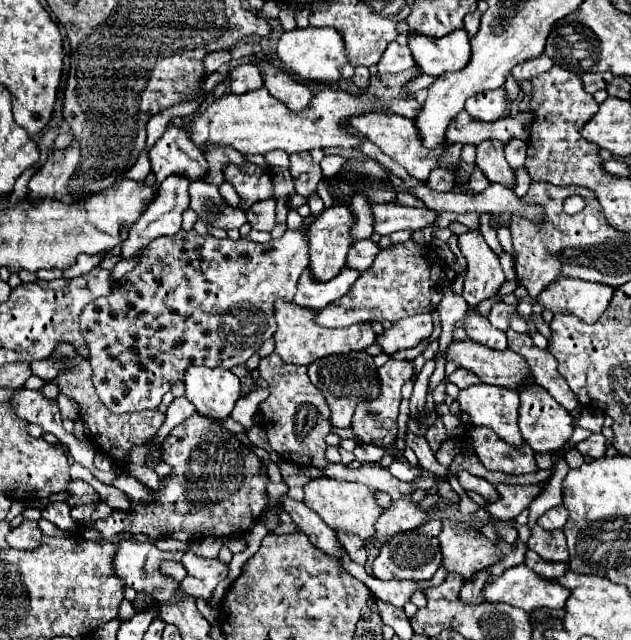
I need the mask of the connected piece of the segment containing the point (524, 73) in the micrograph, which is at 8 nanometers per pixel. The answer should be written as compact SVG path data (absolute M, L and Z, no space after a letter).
M542 54L542 56L538 56L538 58L532 58L532 60L526 60L526 62L518 64L518 66L512 70L512 76L514 76L516 84L522 84L524 80L530 80L530 78L534 78L534 76L540 76L542 72L546 72L546 70L550 70L550 68L552 68L552 60L550 60L546 54Z

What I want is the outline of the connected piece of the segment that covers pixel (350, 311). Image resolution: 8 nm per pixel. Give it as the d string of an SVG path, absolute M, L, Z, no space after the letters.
M412 239L404 244L392 244L388 250L380 250L372 268L362 272L354 288L342 296L342 300L316 310L314 322L318 326L338 328L370 320L398 322L416 312L430 312L430 290L439 285L439 276L445 267L430 246L416 244Z

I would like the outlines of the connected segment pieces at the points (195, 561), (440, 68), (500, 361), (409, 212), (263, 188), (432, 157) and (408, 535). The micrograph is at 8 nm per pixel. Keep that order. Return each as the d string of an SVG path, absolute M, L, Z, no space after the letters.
M186 552L182 556L182 564L188 574L178 584L178 596L190 596L194 600L210 600L218 582L222 582L228 574L228 566L222 564L218 558L202 558L192 552Z
M464 28L442 38L428 38L424 34L410 32L408 48L412 50L418 68L432 76L462 70L470 60L470 40Z
M470 338L452 340L446 348L444 360L474 372L484 384L504 388L516 388L526 378L526 372L530 372L526 360L510 348L490 350Z
M372 204L374 232L388 236L396 230L418 230L434 226L436 212L426 208L408 208L402 204Z
M228 164L224 176L240 194L240 198L242 198L240 208L242 210L250 208L250 204L254 204L256 200L272 198L270 174L260 166L254 166L254 164L232 166L232 164Z
M370 112L366 116L354 116L354 120L350 120L350 126L354 130L358 130L360 134L364 134L370 142L374 142L384 154L388 154L392 160L396 160L400 166L406 168L406 172L418 180L426 180L428 174L438 168L438 156L442 154L442 150L446 148L446 144L438 146L436 150L428 150L422 146L418 132L414 128L414 122L406 116L398 116L398 114L378 114L378 112Z
M434 518L430 522L426 522L424 526L416 528L416 530L410 530L410 532L402 532L402 534L396 534L394 538L390 538L378 558L374 560L374 574L376 578L380 580L408 580L408 578L414 578L414 580L430 580L434 576L434 572L440 568L440 558L420 558L420 552L428 552L430 556L434 556L440 548L438 544L438 534L440 534L440 520Z

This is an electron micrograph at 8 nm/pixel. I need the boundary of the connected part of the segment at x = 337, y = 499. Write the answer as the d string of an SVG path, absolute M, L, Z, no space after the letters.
M316 478L304 486L304 504L314 510L326 524L330 524L330 528L338 532L356 534L366 540L374 534L374 524L382 512L382 508L374 500L374 494L376 490L364 484L340 482L334 478Z

